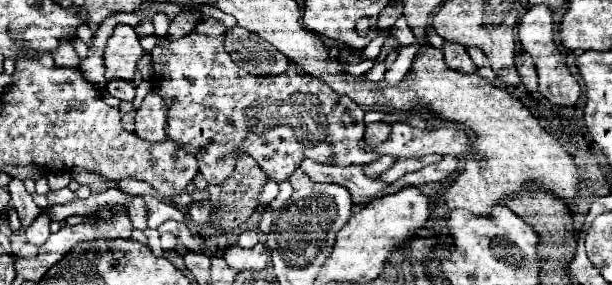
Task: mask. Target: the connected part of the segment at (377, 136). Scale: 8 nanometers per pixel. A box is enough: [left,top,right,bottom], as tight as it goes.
[364,122,392,148]

